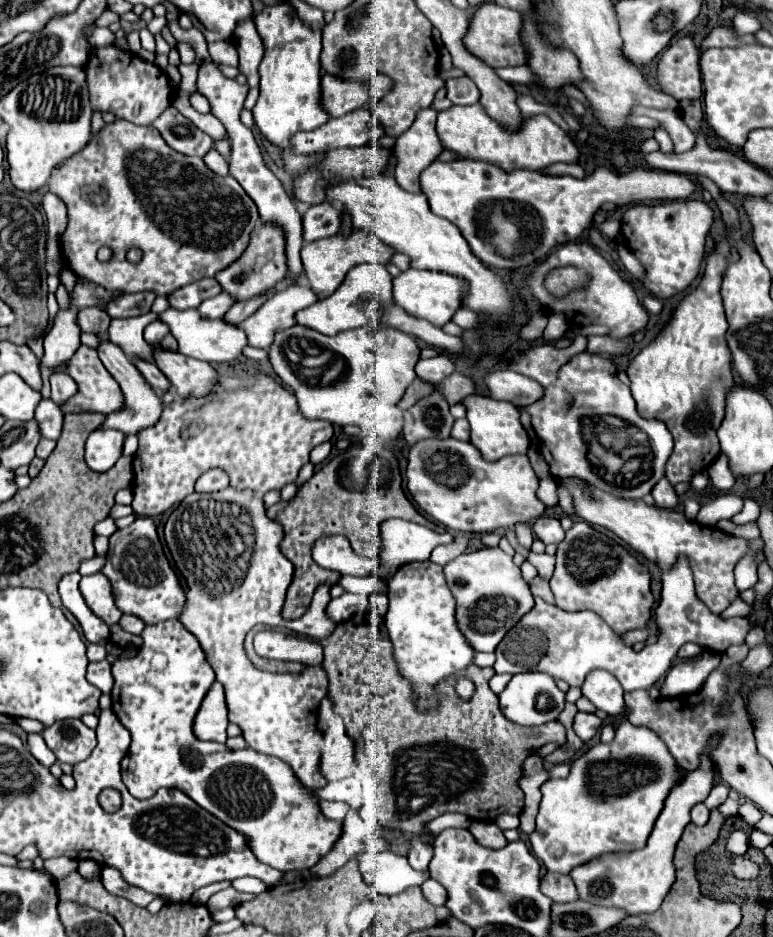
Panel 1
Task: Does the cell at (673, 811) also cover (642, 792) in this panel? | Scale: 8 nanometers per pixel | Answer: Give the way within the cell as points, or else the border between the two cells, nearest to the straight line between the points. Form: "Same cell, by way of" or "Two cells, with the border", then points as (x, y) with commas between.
Two cells, with the border (597, 858), (605, 853), (644, 848), (659, 815), (664, 809), (669, 791), (672, 791), (675, 785), (680, 783), (684, 772)

